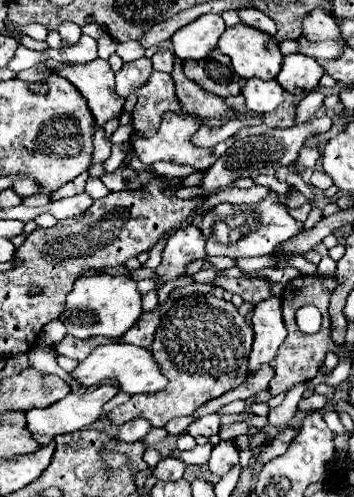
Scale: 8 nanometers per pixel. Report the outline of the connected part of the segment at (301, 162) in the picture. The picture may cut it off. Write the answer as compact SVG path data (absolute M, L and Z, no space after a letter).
M304 145L304 147L300 149L300 157L296 157L296 167L300 169L298 173L304 173L306 169L314 169L318 157L320 157L320 149L318 149L318 147L308 147L308 145Z

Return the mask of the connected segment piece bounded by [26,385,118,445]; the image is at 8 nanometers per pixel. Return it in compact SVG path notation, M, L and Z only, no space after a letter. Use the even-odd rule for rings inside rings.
M98 385L98 387L88 389L84 395L68 393L56 405L50 405L46 409L28 411L26 413L26 429L30 429L30 433L38 441L38 445L48 445L56 435L72 433L72 431L78 431L78 429L84 429L84 427L92 425L102 415L104 403L108 403L116 393L118 393L118 389L114 385Z

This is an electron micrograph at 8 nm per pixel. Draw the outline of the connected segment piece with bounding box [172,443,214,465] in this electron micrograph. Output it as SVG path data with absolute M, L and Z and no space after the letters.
M206 443L206 445L196 445L192 451L182 451L182 453L174 451L172 457L184 459L188 465L206 465L212 449L214 449L214 443Z

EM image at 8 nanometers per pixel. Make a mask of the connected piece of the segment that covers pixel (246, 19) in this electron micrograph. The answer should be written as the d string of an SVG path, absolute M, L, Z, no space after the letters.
M240 9L238 15L240 15L240 19L242 19L244 25L250 25L254 29L260 29L260 31L264 31L270 37L276 35L274 21L268 15L264 15L262 11L258 11L258 9Z

